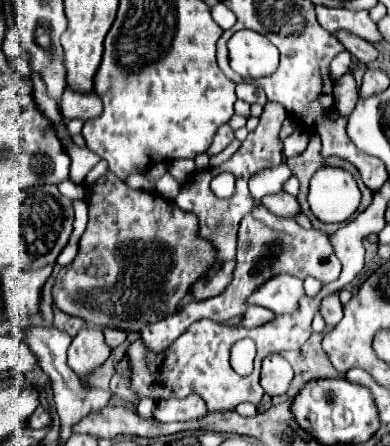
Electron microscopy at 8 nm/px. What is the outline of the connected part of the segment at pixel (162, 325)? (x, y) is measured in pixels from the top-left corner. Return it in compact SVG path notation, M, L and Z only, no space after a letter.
M258 205L252 213L248 213L238 231L238 253L236 253L236 269L234 269L234 279L228 285L228 289L212 299L206 301L192 301L183 305L178 313L164 317L152 325L144 325L140 331L140 337L146 345L146 349L160 353L168 349L194 321L200 319L212 319L212 321L228 321L234 317L244 315L248 309L246 297L260 287L264 281L268 281L272 275L278 273L290 273L294 277L316 277L320 283L332 283L340 275L340 261L332 249L330 235L320 231L320 229L302 229L294 219L282 219L272 215L264 205Z

